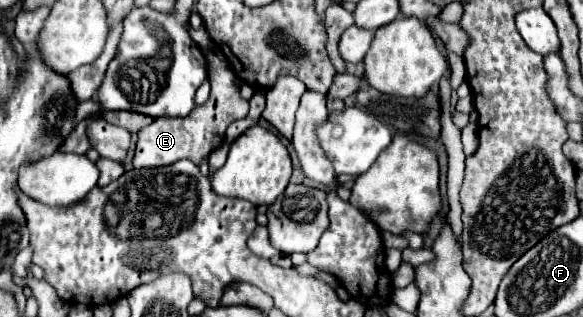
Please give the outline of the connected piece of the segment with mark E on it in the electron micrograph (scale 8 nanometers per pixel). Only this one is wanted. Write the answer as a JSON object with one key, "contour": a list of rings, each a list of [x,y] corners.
{"contour":[[[208,50],[206,59],[208,80],[211,86],[209,100],[197,106],[195,112],[191,112],[189,116],[181,120],[169,120],[167,116],[163,116],[163,118],[155,118],[151,126],[143,128],[137,138],[137,150],[133,158],[135,168],[169,166],[181,158],[187,158],[199,166],[215,148],[221,146],[227,126],[247,116],[249,102],[239,96],[239,90],[235,90],[235,74],[227,62],[211,50]]]}

